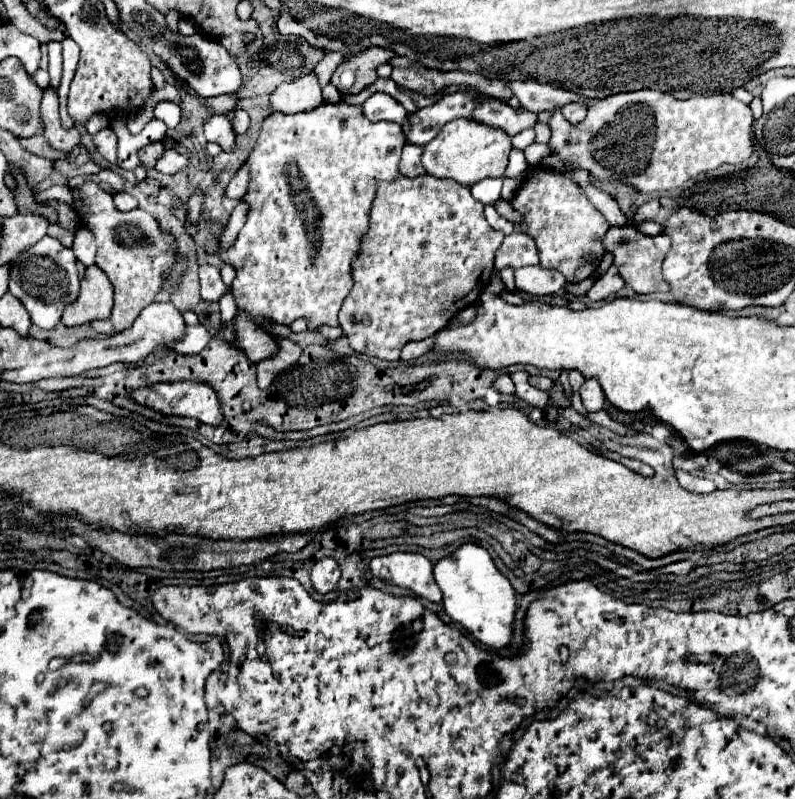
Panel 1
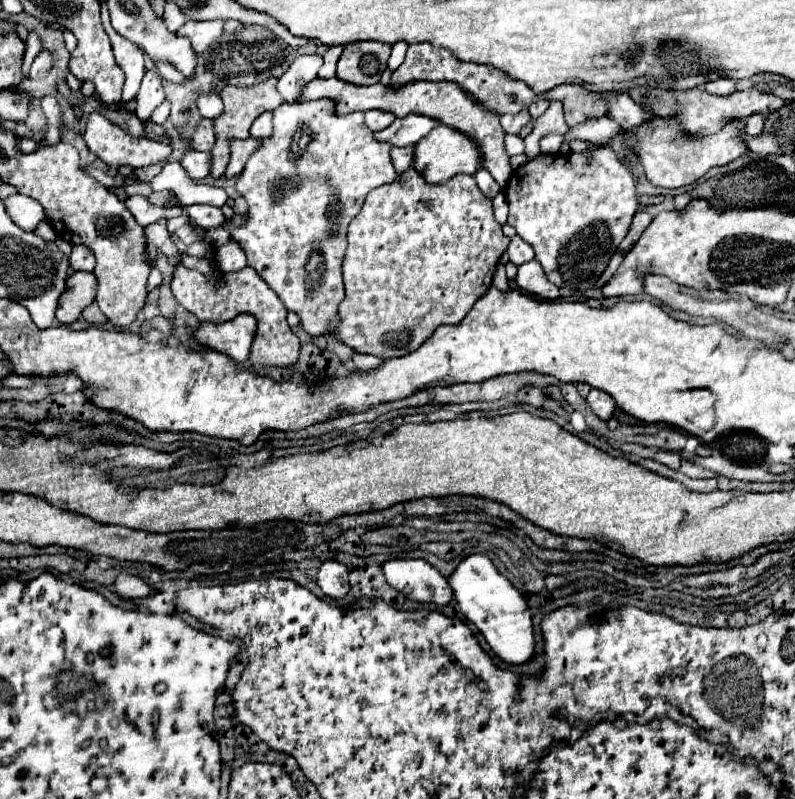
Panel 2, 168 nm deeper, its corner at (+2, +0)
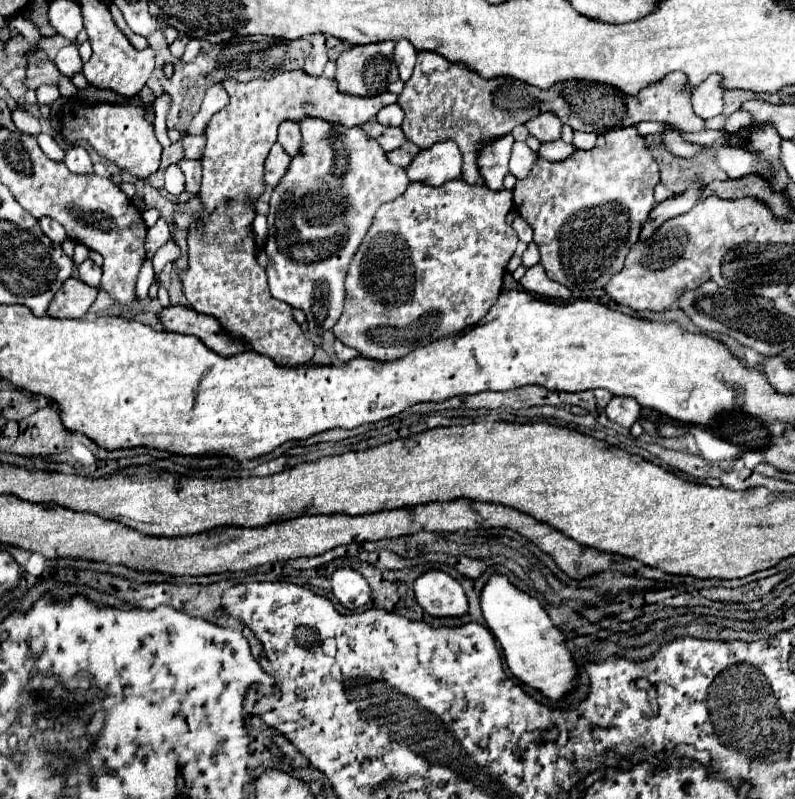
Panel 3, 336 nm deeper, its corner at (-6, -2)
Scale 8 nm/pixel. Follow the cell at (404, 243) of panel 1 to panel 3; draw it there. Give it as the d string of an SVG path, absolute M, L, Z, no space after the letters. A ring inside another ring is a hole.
M453 179L453 181L447 181L445 185L439 185L439 187L431 187L431 185L423 185L423 183L411 183L407 187L407 191L403 195L399 195L397 199L389 201L389 203L383 203L377 213L375 213L375 219L373 219L373 225L369 227L361 247L357 249L353 261L349 263L349 271L347 271L347 277L345 277L345 309L343 309L343 315L339 317L337 325L333 327L333 333L339 341L343 341L347 347L353 347L357 349L361 355L365 357L371 357L371 359L377 359L377 361L393 361L393 359L401 359L405 357L407 353L411 353L415 347L423 347L423 345L429 345L441 337L447 337L447 335L453 335L469 325L477 325L485 315L487 311L493 307L493 303L497 301L499 293L501 293L501 285L503 285L503 275L505 275L505 267L509 263L509 259L513 257L515 253L515 247L517 247L517 233L513 231L511 225L507 225L505 217L507 213L513 209L513 199L511 199L511 191L491 191L489 187L469 187L469 183L465 183L463 179ZM375 271L381 271L381 279L379 283L375 281L371 285L371 289L367 289L369 285L369 279L373 279ZM389 285L389 293L385 293L383 301L377 301L377 293L383 293L379 291L381 287L387 287Z

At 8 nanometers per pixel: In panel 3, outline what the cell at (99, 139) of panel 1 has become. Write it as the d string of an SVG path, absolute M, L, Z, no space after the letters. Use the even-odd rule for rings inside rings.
M71 99L61 109L61 137L73 145L79 137L87 141L99 155L113 161L117 167L133 173L139 179L145 179L157 173L161 163L161 151L155 137L153 123L147 121L145 109L137 105L111 105L111 103L79 103ZM73 131L73 133L71 133Z

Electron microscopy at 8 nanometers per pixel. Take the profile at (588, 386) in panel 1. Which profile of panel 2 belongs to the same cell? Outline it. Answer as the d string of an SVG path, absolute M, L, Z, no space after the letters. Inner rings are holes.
M591 389L589 395L587 395L587 403L589 403L589 407L593 409L593 413L595 413L599 419L603 419L603 421L611 419L611 415L613 415L613 411L615 411L615 401L613 401L605 391Z

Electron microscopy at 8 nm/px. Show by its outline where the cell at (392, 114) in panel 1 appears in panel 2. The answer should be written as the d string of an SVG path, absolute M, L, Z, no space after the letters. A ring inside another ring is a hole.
M371 109L371 111L365 111L365 123L371 131L379 131L379 129L385 129L389 123L395 121L395 115L389 113L389 111L381 111L381 109Z

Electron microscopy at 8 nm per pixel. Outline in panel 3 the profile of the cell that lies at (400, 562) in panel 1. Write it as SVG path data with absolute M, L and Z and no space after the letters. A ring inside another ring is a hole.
M427 571L415 585L417 603L431 617L461 617L467 613L467 597L463 587L443 571Z

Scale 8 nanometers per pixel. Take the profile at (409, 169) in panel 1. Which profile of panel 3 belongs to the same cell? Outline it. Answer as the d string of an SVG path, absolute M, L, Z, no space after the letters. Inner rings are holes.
M407 141L407 143L405 143L405 145L401 145L399 149L389 151L389 153L387 153L387 159L389 159L389 163L393 163L393 165L407 167L407 165L413 161L413 157L419 153L419 151L421 151L421 149L419 149L415 143Z

